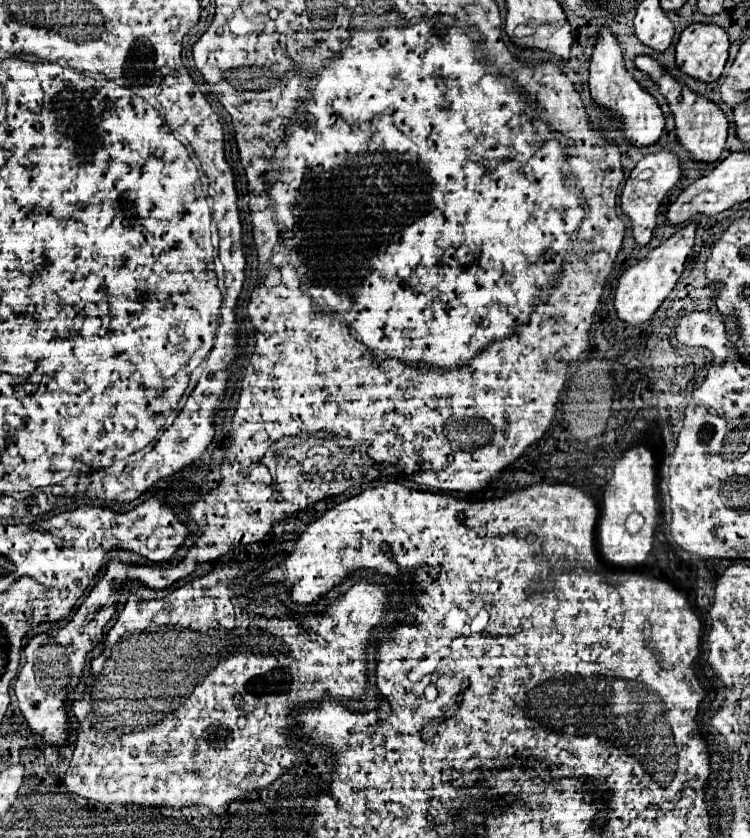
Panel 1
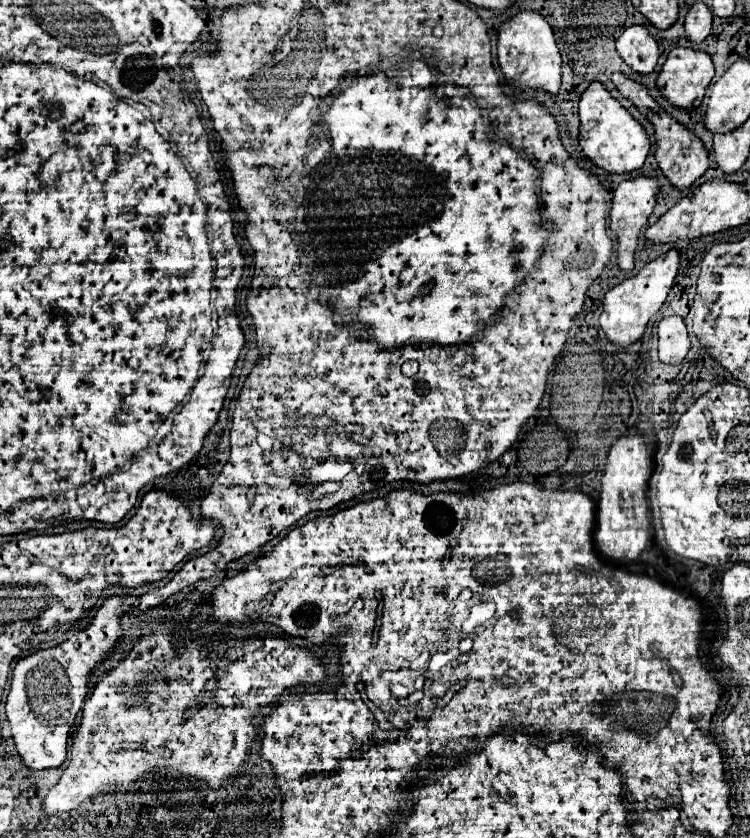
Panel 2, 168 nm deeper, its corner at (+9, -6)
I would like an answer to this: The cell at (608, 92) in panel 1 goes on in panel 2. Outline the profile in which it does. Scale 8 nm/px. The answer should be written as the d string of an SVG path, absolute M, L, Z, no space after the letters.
M593 80L587 86L587 90L581 94L579 120L581 120L579 144L583 148L583 154L591 158L597 166L605 168L607 172L617 172L617 174L633 172L643 166L651 148L645 128L597 80Z

